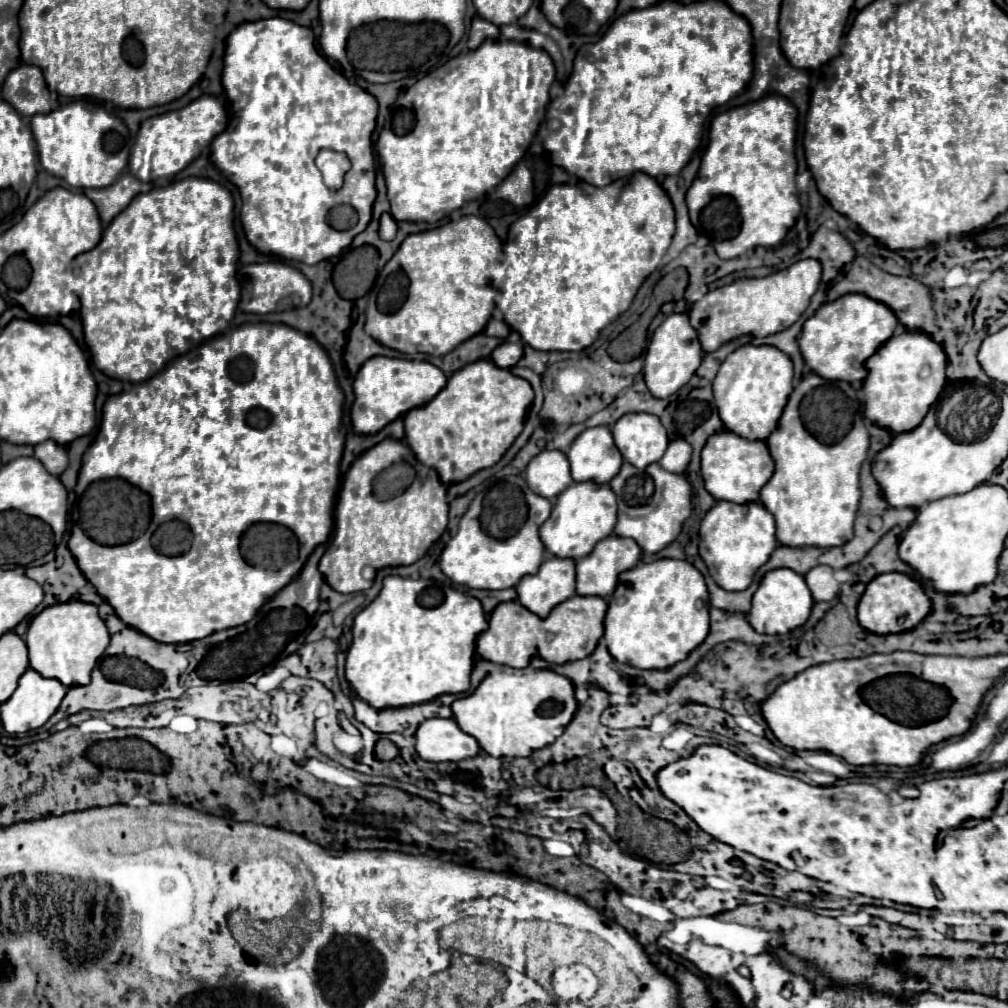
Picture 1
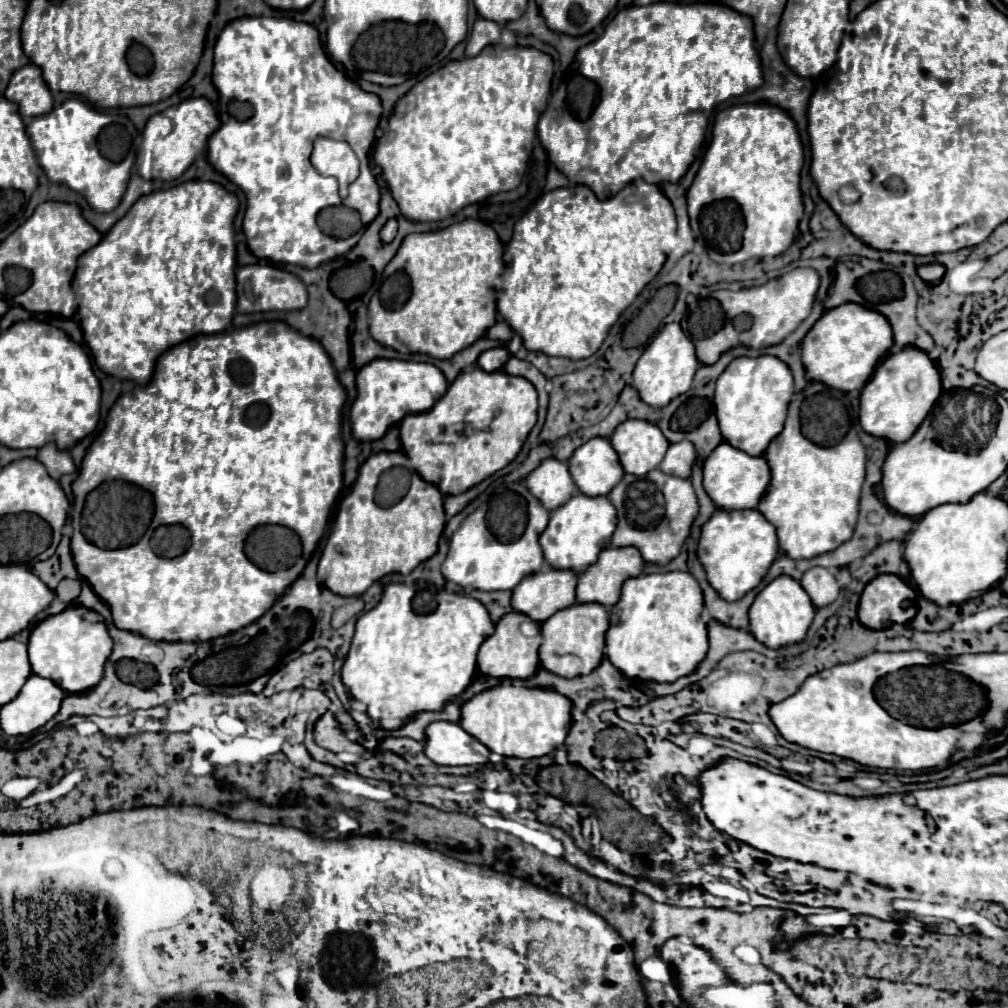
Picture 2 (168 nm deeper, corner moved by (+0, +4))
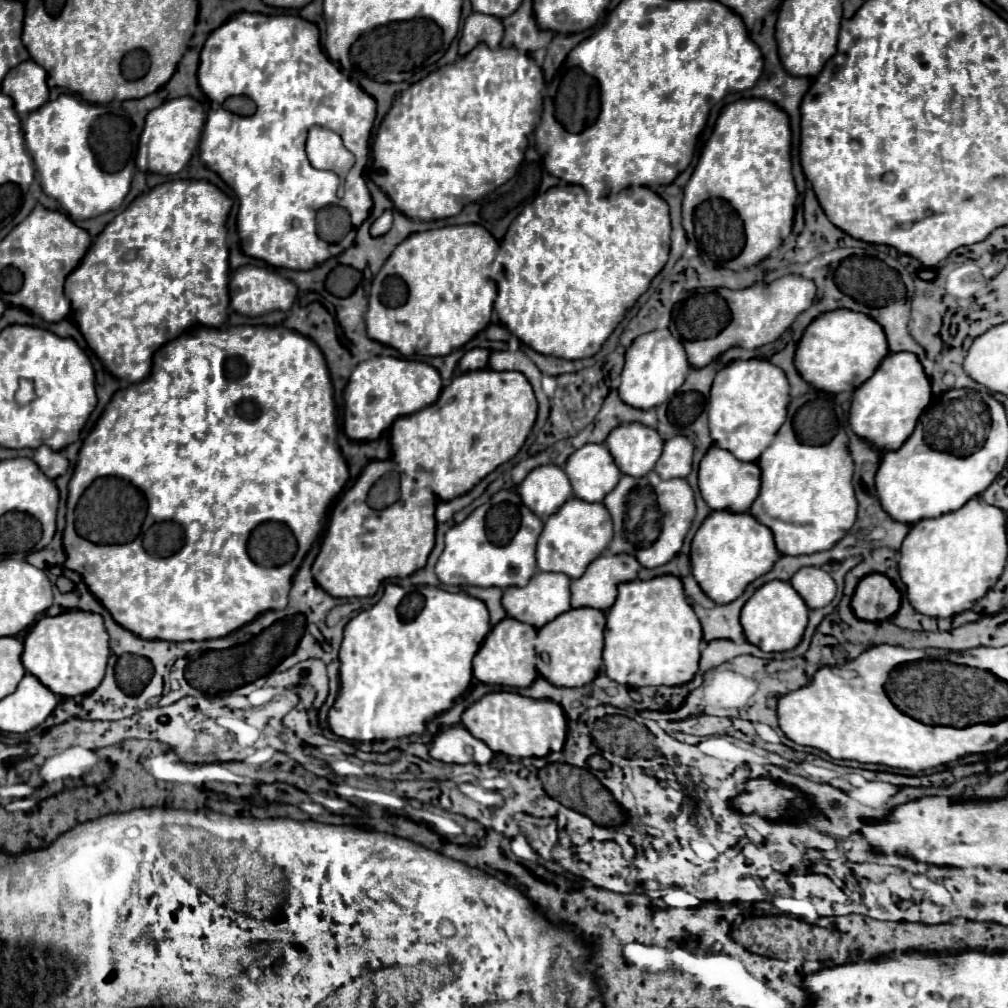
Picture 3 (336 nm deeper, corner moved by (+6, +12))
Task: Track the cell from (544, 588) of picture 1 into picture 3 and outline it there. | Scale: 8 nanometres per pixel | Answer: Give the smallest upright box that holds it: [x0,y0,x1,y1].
[503,572,571,628]

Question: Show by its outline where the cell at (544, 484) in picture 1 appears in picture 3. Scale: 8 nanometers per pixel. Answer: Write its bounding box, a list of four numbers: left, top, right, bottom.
[517,464,573,518]

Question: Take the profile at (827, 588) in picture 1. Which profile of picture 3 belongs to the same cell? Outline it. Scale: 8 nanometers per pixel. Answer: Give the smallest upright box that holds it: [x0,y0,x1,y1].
[791,566,835,610]

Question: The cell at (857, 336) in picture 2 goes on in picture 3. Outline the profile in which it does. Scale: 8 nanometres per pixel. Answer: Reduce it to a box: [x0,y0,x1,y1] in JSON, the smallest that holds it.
[795,310,887,394]

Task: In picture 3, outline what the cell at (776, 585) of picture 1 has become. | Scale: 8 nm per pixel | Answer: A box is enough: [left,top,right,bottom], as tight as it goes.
[741,580,809,652]

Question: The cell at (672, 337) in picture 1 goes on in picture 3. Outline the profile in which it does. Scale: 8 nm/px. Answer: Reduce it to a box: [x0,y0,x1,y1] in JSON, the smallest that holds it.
[619,328,691,410]

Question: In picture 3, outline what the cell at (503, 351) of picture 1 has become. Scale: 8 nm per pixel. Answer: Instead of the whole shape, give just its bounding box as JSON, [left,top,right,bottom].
[459,348,491,372]

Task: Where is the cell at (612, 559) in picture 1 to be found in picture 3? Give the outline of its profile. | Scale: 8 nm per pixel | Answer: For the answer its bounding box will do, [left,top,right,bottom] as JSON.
[571,552,641,610]

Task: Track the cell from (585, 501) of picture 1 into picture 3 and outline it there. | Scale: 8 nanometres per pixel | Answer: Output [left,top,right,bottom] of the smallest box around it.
[537,498,613,578]

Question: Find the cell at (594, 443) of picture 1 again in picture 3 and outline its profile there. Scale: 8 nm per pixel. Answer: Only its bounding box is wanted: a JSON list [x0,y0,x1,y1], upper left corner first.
[565,444,621,502]

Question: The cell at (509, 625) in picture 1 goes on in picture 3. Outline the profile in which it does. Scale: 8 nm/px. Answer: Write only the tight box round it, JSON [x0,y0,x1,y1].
[473,618,537,688]

